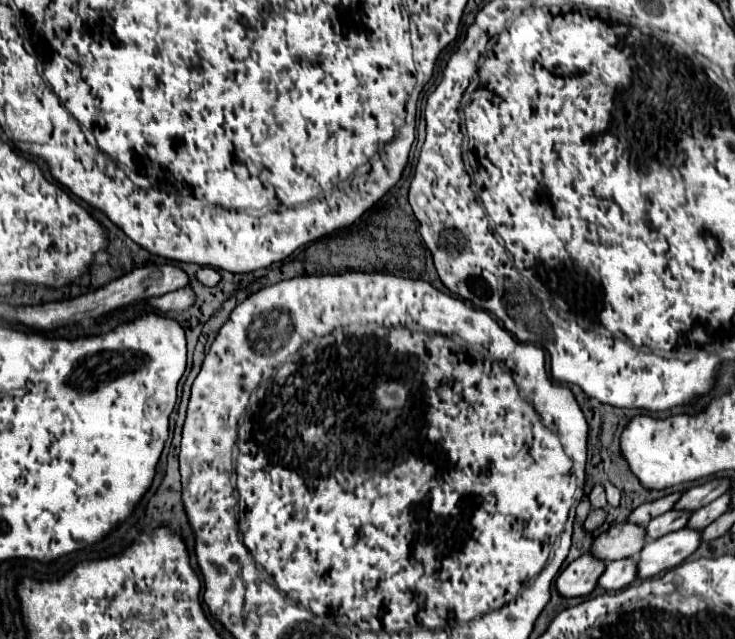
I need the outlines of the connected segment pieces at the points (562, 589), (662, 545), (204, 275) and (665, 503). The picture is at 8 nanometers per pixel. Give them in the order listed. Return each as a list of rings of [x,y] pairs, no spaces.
[[[585,553],[559,573],[555,581],[555,589],[561,597],[567,597],[567,599],[585,597],[595,589],[603,569],[605,569],[603,561],[593,559],[591,553]]]
[[[679,529],[655,541],[647,541],[647,545],[637,557],[637,579],[649,579],[659,575],[661,571],[677,567],[699,547],[699,541],[701,531],[693,529]]]
[[[201,267],[197,273],[195,273],[195,277],[197,277],[197,281],[201,281],[203,285],[207,285],[207,287],[213,287],[213,285],[217,285],[219,283],[219,273],[215,271],[215,269],[211,269],[211,267]]]
[[[673,493],[673,495],[665,495],[665,497],[657,499],[657,501],[651,501],[651,503],[643,503],[643,505],[639,505],[635,511],[631,511],[631,515],[627,517],[627,521],[645,527],[645,525],[649,523],[649,519],[659,517],[659,515],[671,511],[673,505],[675,505],[675,501],[679,499],[679,495],[681,495],[681,493]]]

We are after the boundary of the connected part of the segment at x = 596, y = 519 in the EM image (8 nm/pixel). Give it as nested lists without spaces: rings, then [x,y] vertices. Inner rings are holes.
[[[593,509],[593,511],[589,513],[589,517],[585,519],[585,523],[583,523],[583,529],[585,529],[585,531],[595,531],[599,525],[603,525],[605,515],[607,515],[605,509]]]

